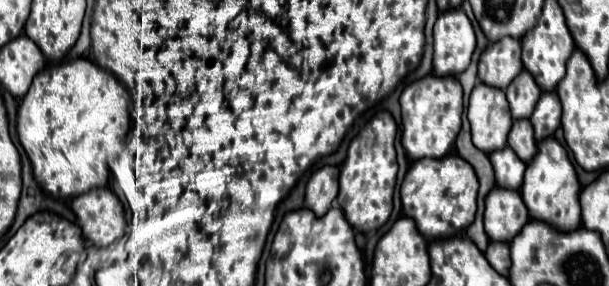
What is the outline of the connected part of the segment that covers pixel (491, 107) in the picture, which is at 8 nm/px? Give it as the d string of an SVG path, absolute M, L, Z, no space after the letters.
M477 84L469 98L467 118L471 124L473 144L485 154L501 150L511 130L511 112L505 92L487 84Z

